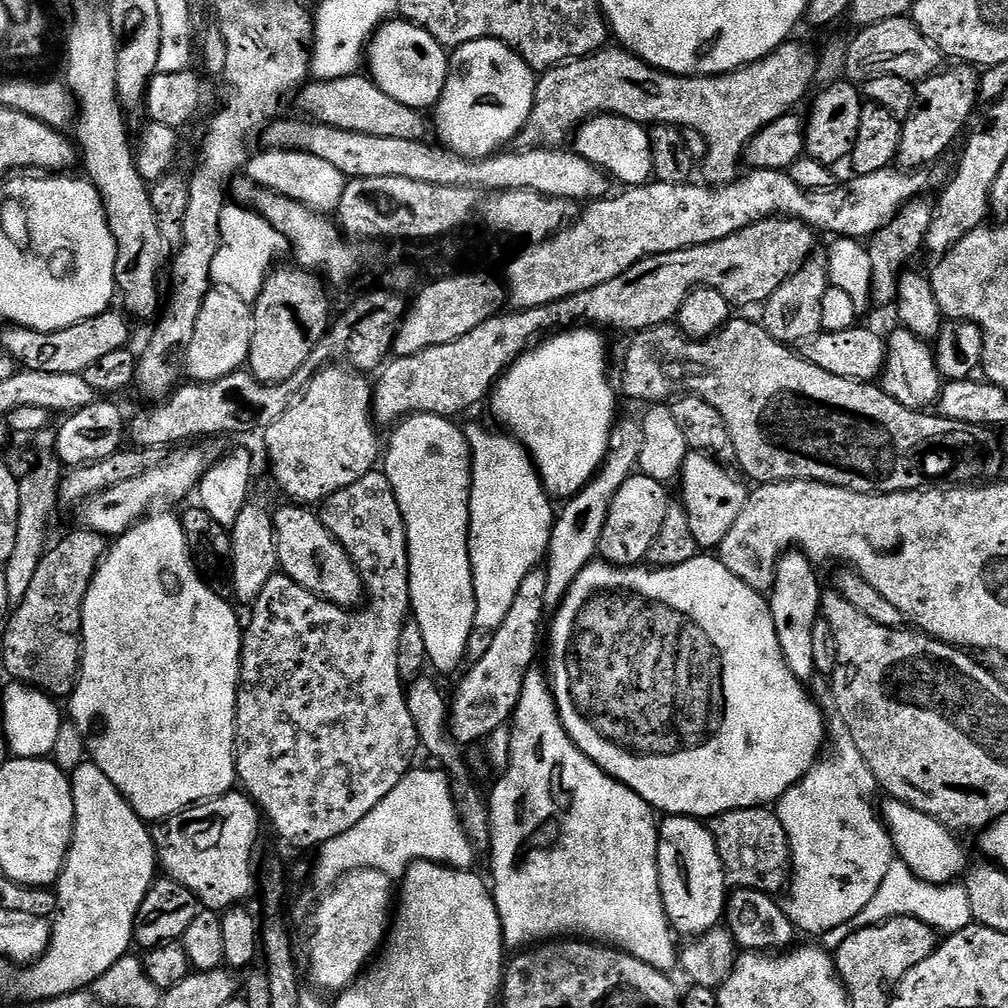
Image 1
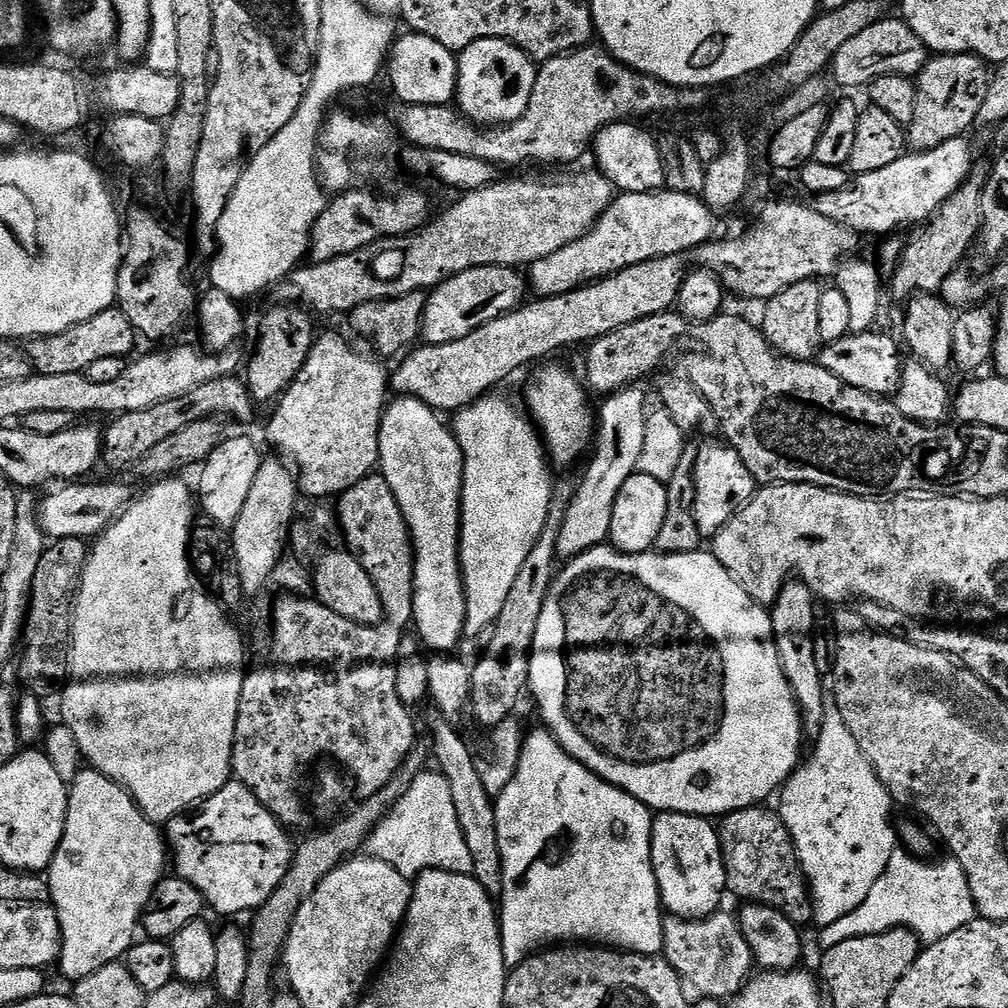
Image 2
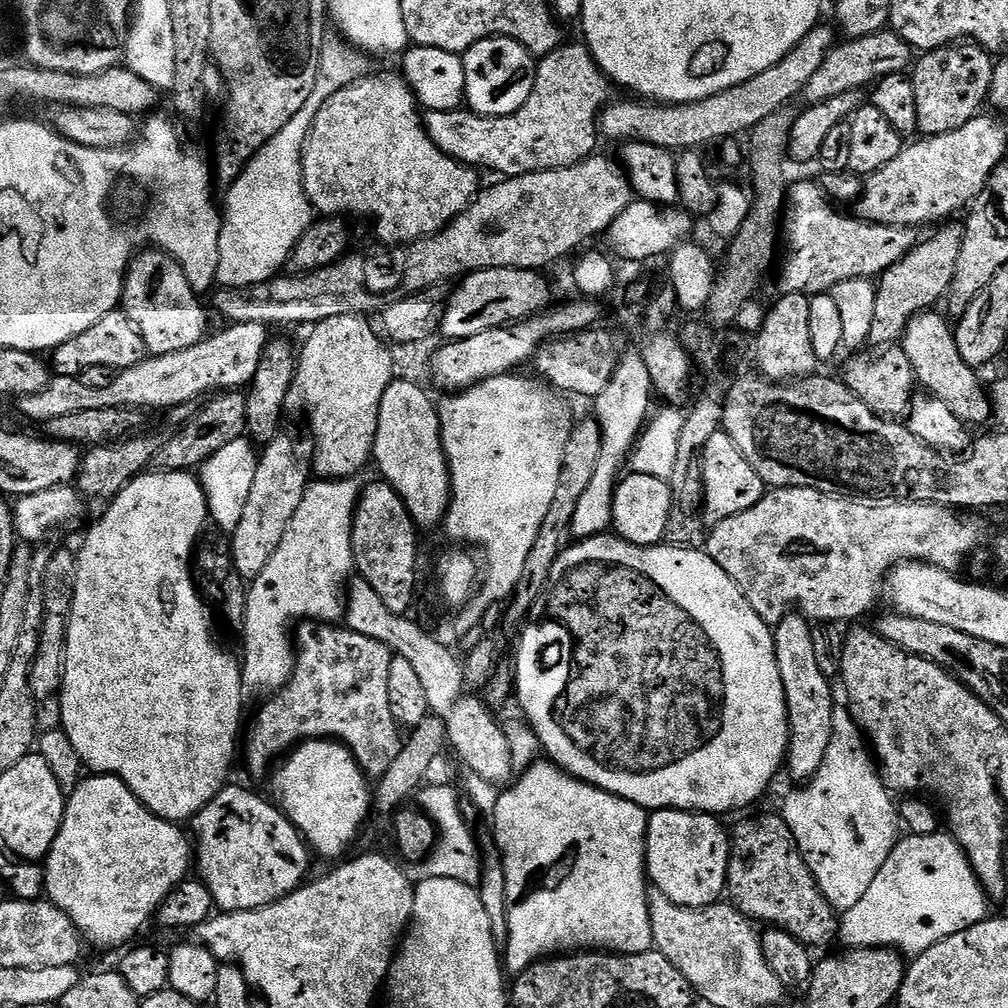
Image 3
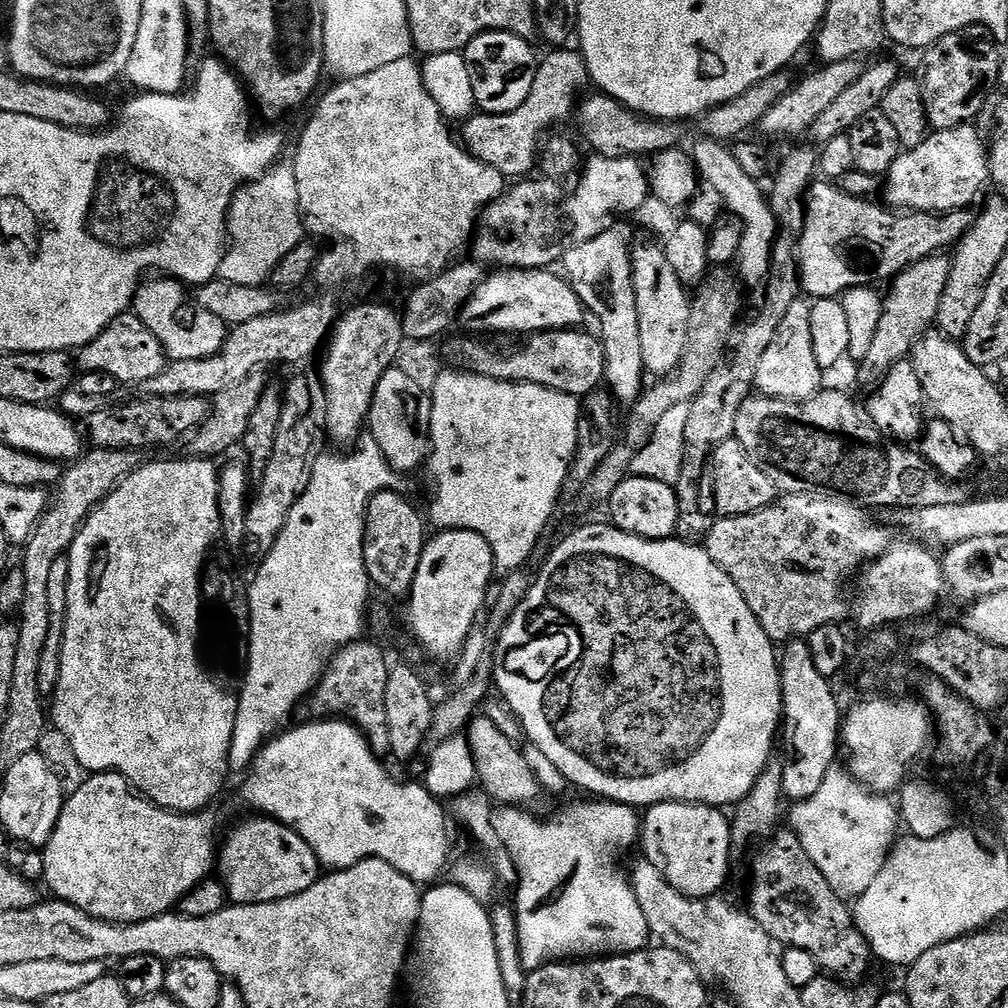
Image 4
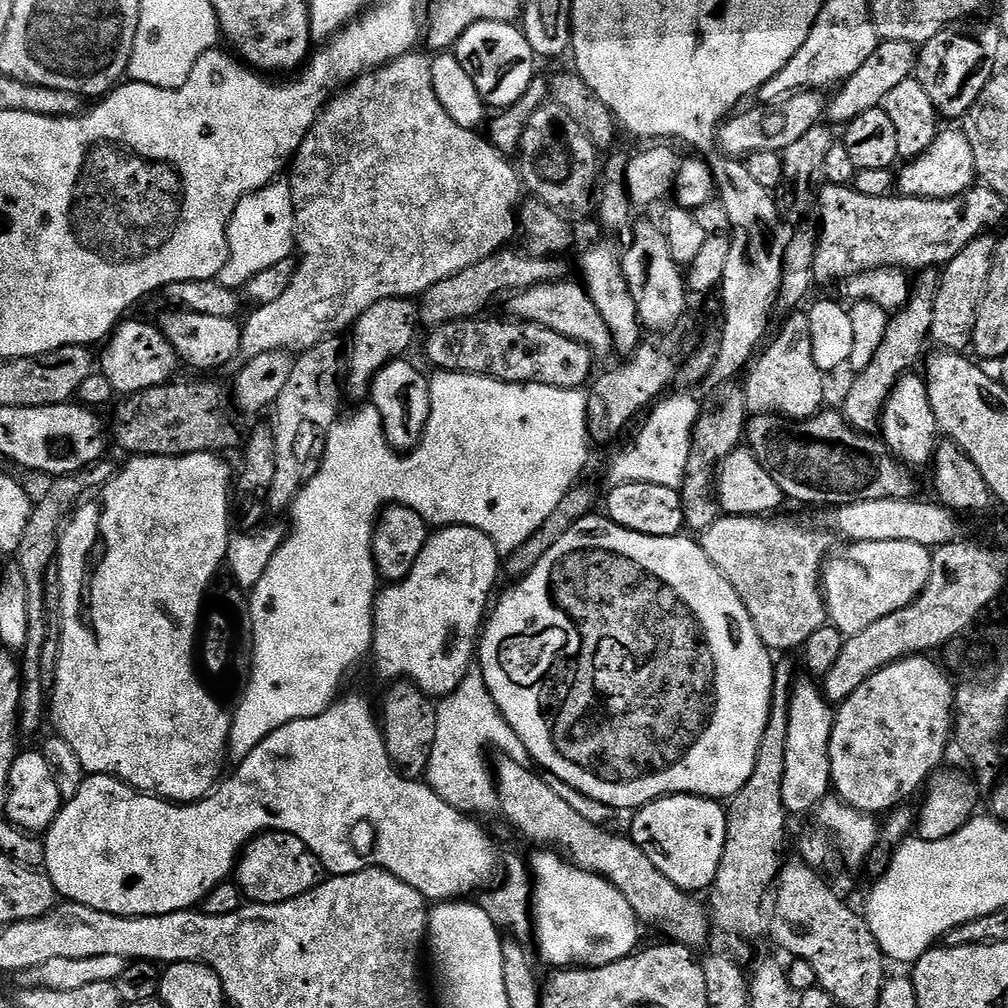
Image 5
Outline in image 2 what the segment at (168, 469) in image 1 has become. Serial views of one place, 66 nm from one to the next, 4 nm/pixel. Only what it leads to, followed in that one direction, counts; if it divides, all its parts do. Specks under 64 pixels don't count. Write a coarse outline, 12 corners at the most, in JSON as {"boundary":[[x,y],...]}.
{"boundary":[[65,483],[40,500],[52,540],[99,537],[128,509],[124,484]]}

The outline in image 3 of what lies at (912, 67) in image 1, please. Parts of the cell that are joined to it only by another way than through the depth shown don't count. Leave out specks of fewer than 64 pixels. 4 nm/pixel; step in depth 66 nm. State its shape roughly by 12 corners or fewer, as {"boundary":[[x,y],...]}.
{"boundary":[[891,30],[837,43],[802,93],[809,105],[907,73]]}

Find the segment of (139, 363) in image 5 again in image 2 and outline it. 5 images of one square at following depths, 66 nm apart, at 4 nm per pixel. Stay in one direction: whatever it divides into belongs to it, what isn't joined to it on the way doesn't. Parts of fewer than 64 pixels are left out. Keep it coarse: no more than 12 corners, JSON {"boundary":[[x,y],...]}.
{"boundary":[[113,306],[65,332],[29,339],[37,376],[124,360],[138,334]]}

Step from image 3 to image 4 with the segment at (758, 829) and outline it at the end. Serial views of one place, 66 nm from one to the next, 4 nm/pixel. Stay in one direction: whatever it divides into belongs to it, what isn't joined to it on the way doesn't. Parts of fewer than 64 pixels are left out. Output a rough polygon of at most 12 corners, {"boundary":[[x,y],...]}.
{"boundary":[[777,831],[747,911],[841,982],[874,964],[853,909]]}

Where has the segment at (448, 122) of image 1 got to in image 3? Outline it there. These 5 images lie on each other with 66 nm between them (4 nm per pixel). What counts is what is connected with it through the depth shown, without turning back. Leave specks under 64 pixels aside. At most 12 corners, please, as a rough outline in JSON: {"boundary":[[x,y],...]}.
{"boundary":[[489,36],[463,53],[464,99],[480,116],[513,116],[537,61]]}

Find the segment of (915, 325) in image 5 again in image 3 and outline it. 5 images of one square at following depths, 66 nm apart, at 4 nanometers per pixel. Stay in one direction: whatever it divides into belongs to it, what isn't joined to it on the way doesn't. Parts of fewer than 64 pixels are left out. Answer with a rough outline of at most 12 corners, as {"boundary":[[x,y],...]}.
{"boundary":[[949,223],[879,277],[872,340],[903,341],[954,282],[964,228]]}

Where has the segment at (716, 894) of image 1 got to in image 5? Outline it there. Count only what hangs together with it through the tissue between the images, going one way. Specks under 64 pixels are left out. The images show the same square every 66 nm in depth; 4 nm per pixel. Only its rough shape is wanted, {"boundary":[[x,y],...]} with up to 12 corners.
{"boundary":[[661,796],[630,838],[684,892],[711,889],[725,805]]}

